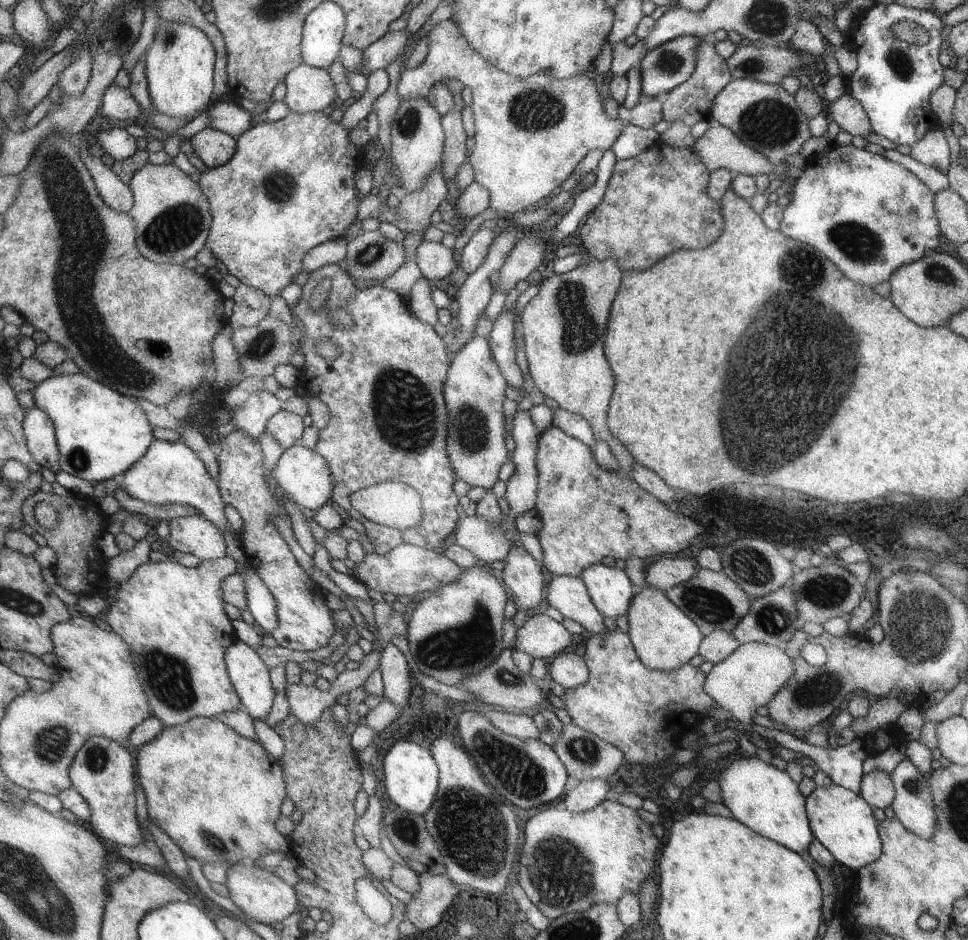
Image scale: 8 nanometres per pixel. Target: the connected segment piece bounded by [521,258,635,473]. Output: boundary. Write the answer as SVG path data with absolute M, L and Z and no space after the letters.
M614 258L608 260L591 259L582 266L565 273L554 273L544 278L539 292L524 307L521 322L524 331L525 354L529 374L535 386L546 398L558 402L564 410L579 414L588 421L595 437L604 440L614 454L620 469L630 473L635 460L625 444L613 435L609 428L609 404L613 391L616 390L616 377L605 355L605 334L608 330L609 313L612 311L618 288L621 288L622 268Z

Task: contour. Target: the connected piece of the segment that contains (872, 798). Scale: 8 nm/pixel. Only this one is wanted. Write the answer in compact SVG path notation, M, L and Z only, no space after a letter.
M872 770L861 778L860 793L872 808L884 810L890 806L895 797L891 774L884 770Z

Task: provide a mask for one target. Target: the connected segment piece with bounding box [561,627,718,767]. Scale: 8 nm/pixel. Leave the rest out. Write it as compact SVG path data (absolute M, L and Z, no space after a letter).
M619 627L614 632L606 630L606 634L588 634L583 657L589 667L588 680L582 686L565 689L561 697L566 706L565 710L578 728L620 748L630 766L660 766L678 752L679 741L686 729L693 729L702 718L709 716L710 708L718 708L714 698L705 690L706 676L700 667L692 668L688 662L669 671L646 668L633 646L629 632L622 632Z

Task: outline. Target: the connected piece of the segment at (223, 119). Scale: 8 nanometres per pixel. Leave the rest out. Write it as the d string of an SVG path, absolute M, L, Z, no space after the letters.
M236 100L218 102L210 110L208 127L218 129L237 138L255 125L254 117L242 108Z

